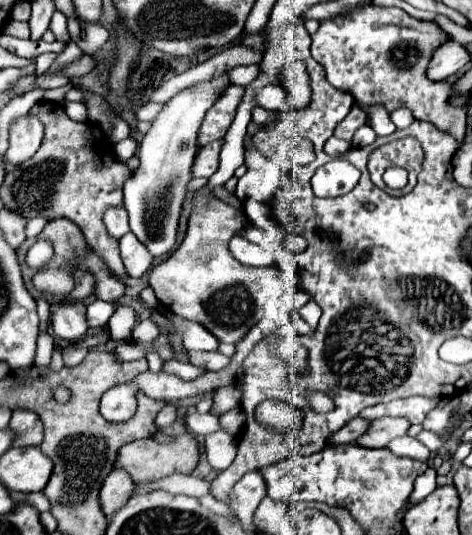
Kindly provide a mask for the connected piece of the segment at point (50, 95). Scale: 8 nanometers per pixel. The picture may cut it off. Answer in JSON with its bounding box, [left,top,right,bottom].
[44,83,73,104]

